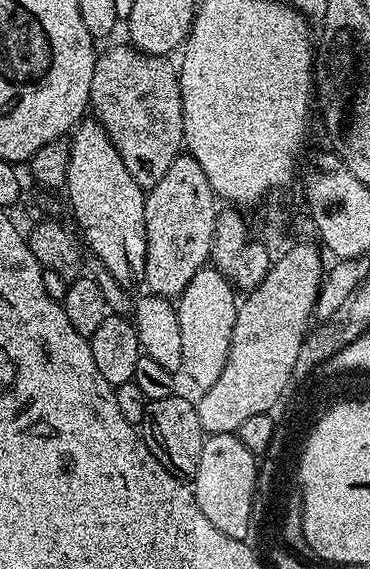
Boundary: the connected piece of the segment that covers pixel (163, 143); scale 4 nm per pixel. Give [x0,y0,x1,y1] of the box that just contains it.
[90,45,184,188]

